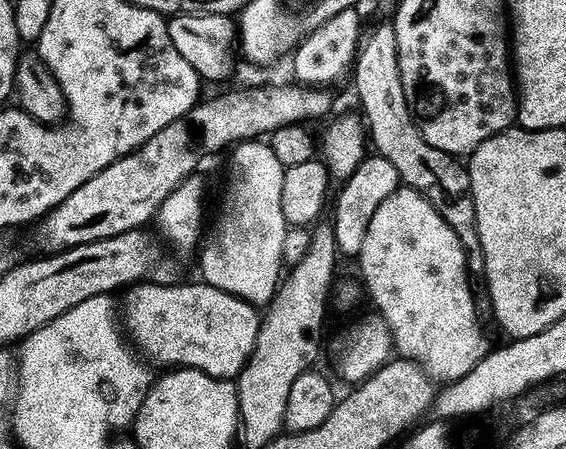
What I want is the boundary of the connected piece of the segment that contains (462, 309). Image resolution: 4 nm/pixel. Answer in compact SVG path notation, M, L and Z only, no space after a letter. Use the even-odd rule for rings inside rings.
M400 186L397 187L394 194L390 194L390 198L386 198L386 202L382 202L382 206L378 206L378 210L374 210L374 218L370 218L370 226L366 230L366 238L362 242L362 250L358 257L360 272L364 275L363 287L366 289L367 295L368 292L372 295L372 300L376 303L377 310L380 311L377 312L379 319L388 325L388 331L392 333L395 351L403 359L410 360L413 364L419 364L424 369L424 373L436 382L462 379L468 373L468 369L490 348L490 344L484 341L484 332L480 329L479 318L476 317L476 304L472 301L471 290L468 289L468 260L464 257L464 253L466 253L466 247L460 241L458 234L439 216L428 201L415 189Z

